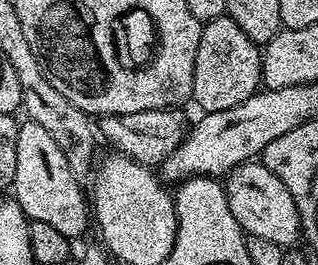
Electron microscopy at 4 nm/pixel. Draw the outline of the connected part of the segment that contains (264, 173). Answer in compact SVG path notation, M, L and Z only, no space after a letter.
M260 160L243 161L236 165L224 178L227 203L231 207L231 215L250 237L271 239L271 243L279 243L282 247L293 247L298 244L301 232L301 216L295 207L295 199L291 199L291 191Z

